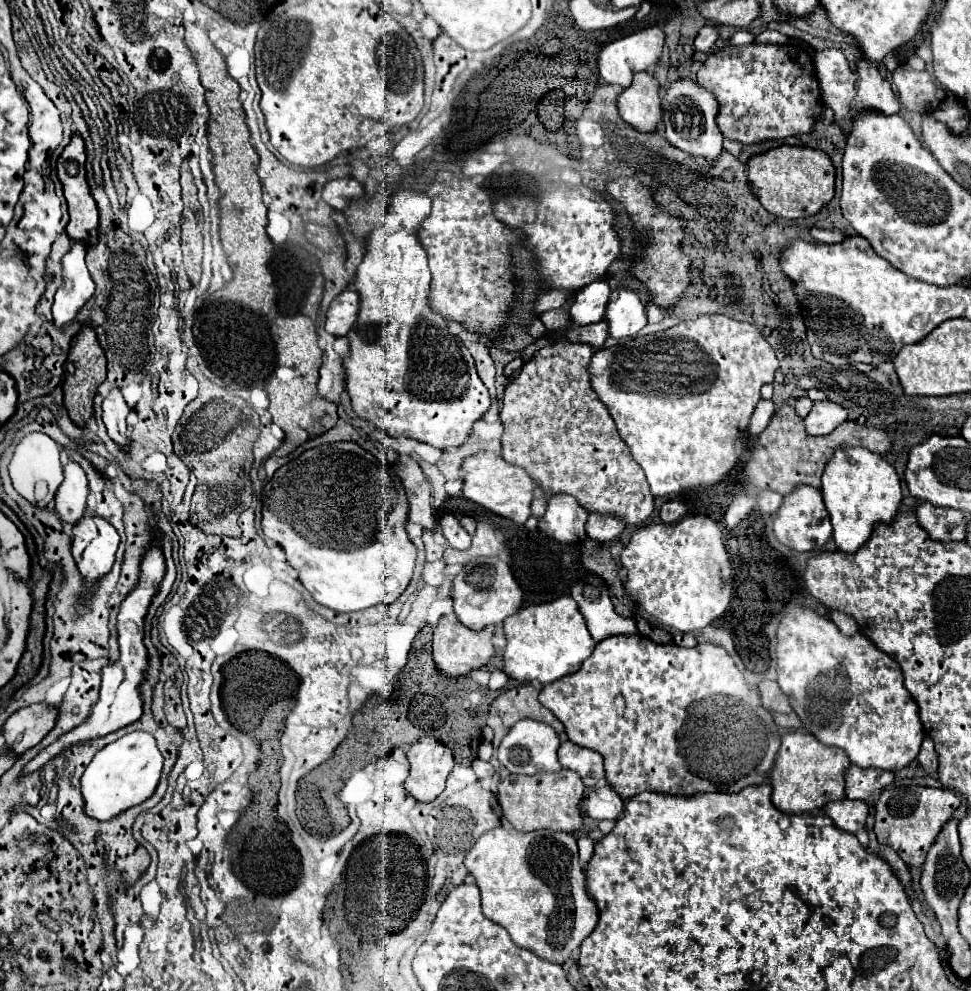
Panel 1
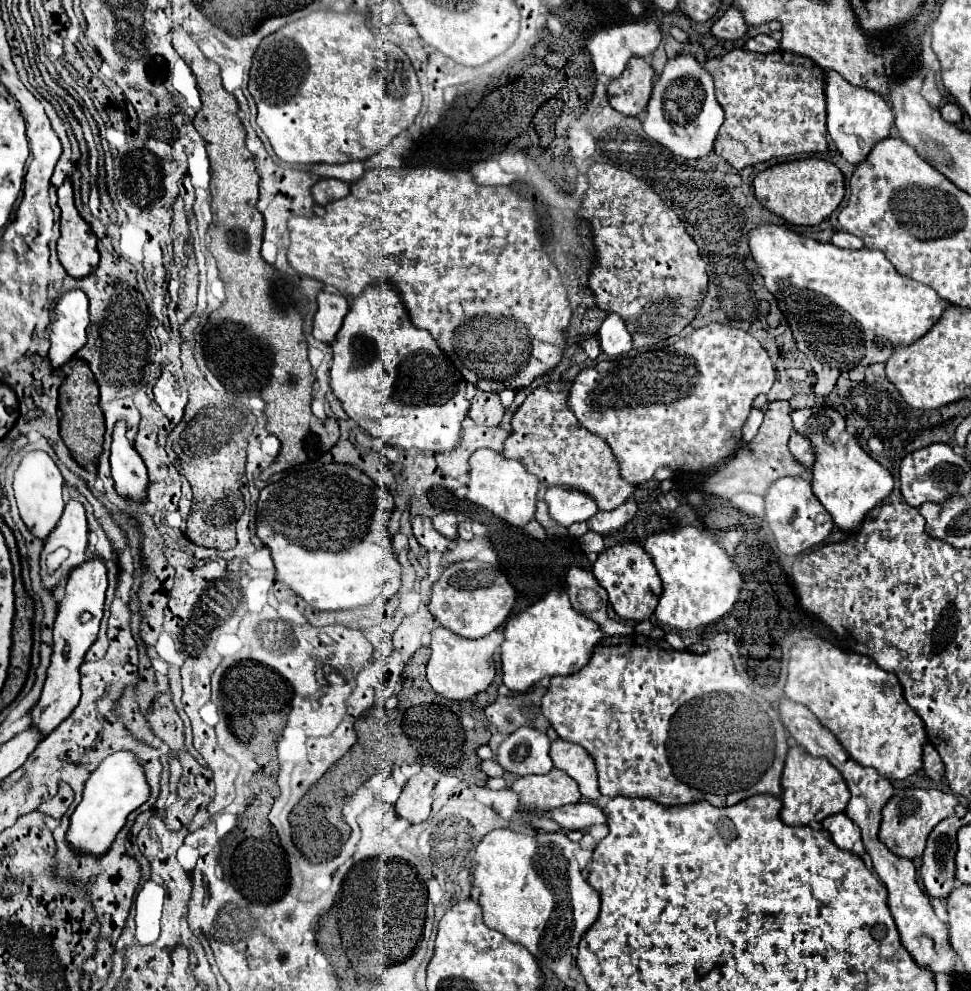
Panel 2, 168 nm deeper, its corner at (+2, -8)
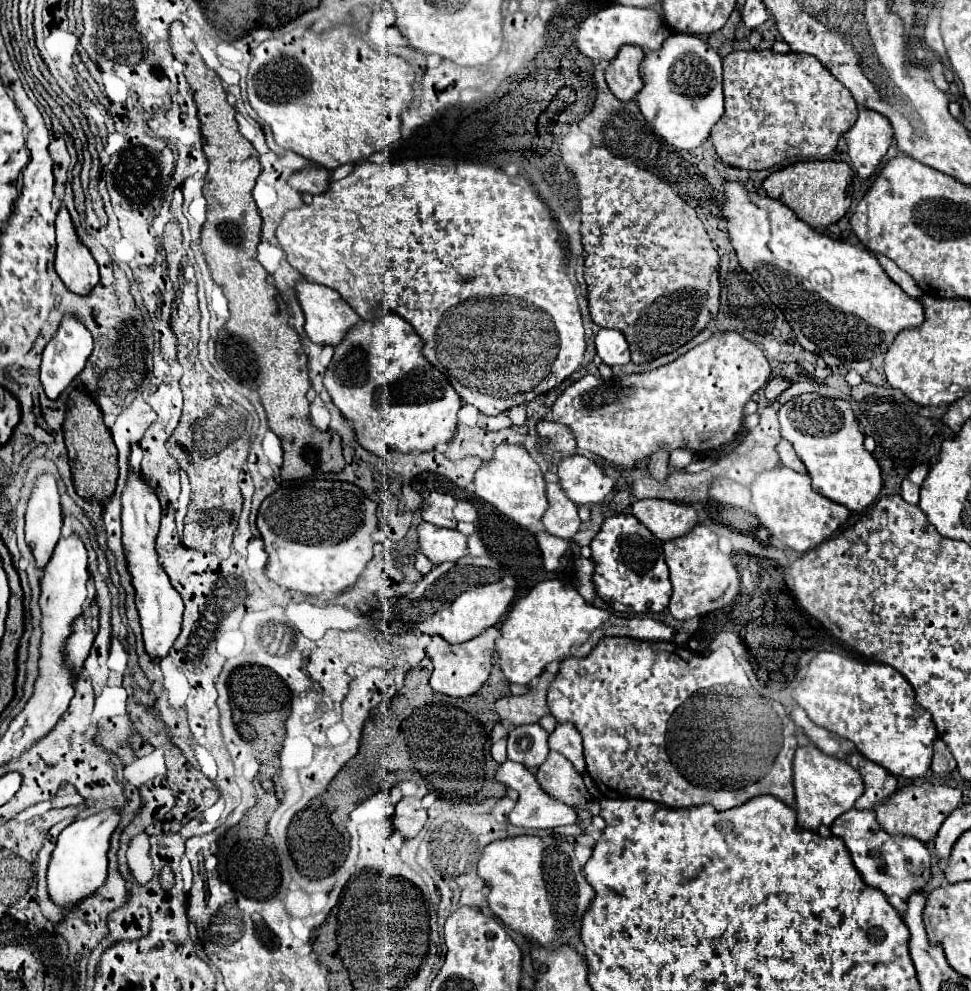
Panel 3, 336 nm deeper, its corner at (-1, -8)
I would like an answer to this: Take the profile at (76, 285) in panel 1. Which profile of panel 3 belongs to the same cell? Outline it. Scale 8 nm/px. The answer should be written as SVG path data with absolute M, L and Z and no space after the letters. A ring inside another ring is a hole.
M66 314L60 324L60 330L48 342L48 346L44 348L44 354L42 354L40 382L42 382L42 388L50 400L56 400L68 388L68 384L84 370L92 350L94 350L94 342L92 342L86 326L82 326L82 322L78 318L74 318L72 314Z

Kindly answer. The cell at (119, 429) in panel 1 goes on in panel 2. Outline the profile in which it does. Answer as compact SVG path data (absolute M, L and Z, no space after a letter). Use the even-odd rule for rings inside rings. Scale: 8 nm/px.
M117 422L111 434L111 474L115 480L115 488L121 496L129 496L141 502L147 496L147 470L133 444L125 438L125 432L125 422Z

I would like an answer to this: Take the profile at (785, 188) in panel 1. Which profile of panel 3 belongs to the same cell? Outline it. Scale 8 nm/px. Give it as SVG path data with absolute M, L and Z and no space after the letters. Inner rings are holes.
M796 162L786 166L778 172L772 172L764 182L762 188L774 200L780 200L790 210L796 212L800 220L804 220L812 228L824 228L836 224L840 218L846 216L850 202L852 202L852 176L854 170L846 162Z

